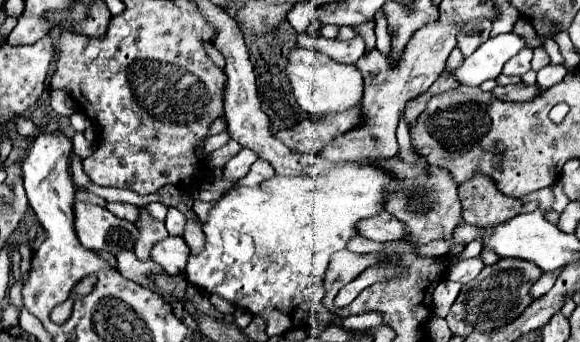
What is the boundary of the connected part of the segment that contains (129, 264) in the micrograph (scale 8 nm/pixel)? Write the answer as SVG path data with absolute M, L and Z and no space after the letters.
M121 250L121 252L117 252L117 270L119 270L125 278L129 278L129 280L133 280L133 282L143 284L143 286L149 288L147 274L149 274L149 272L163 270L163 268L157 266L155 262L151 262L151 260L147 260L147 262L145 262L145 260L139 260L133 250Z

